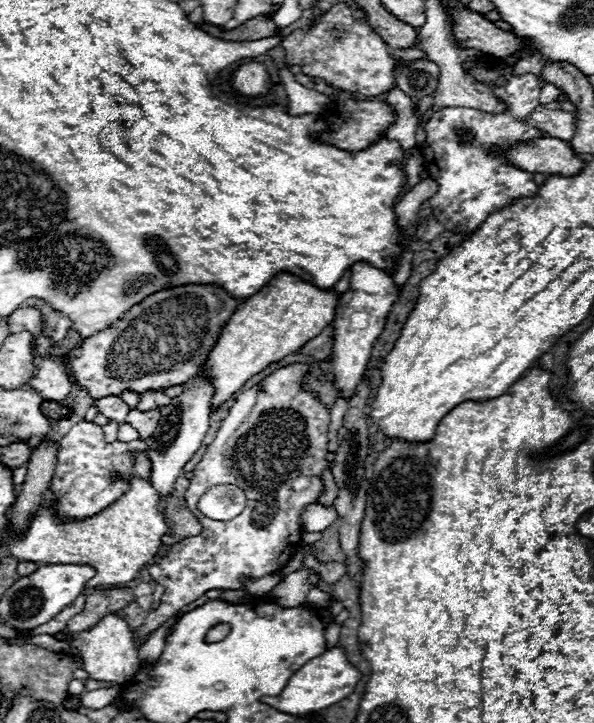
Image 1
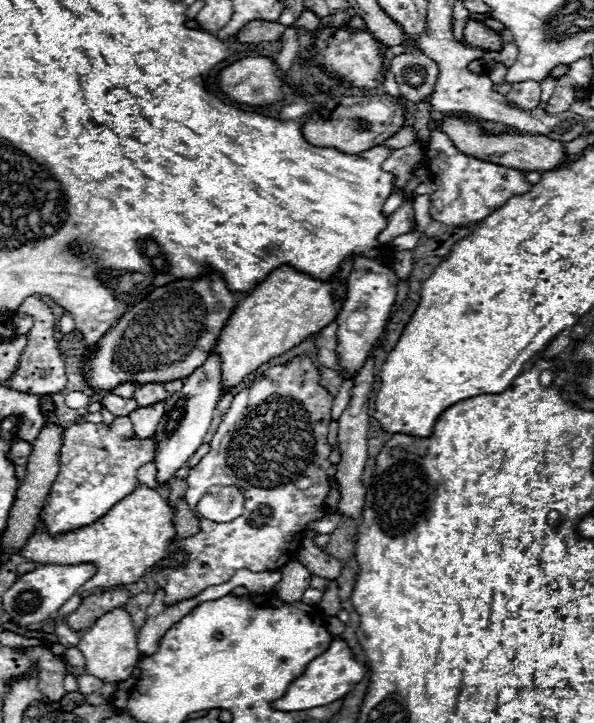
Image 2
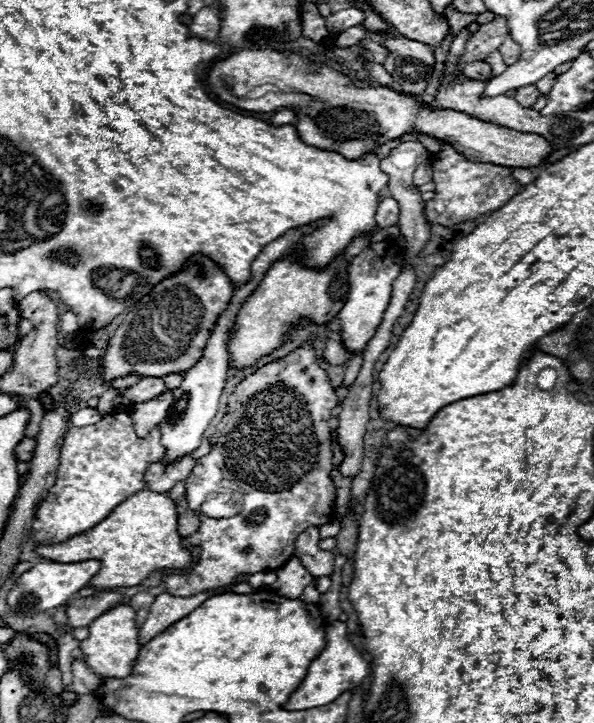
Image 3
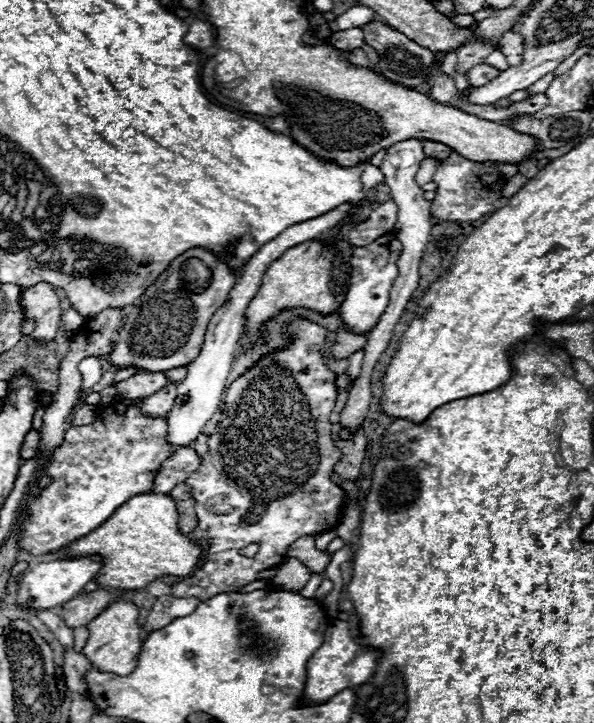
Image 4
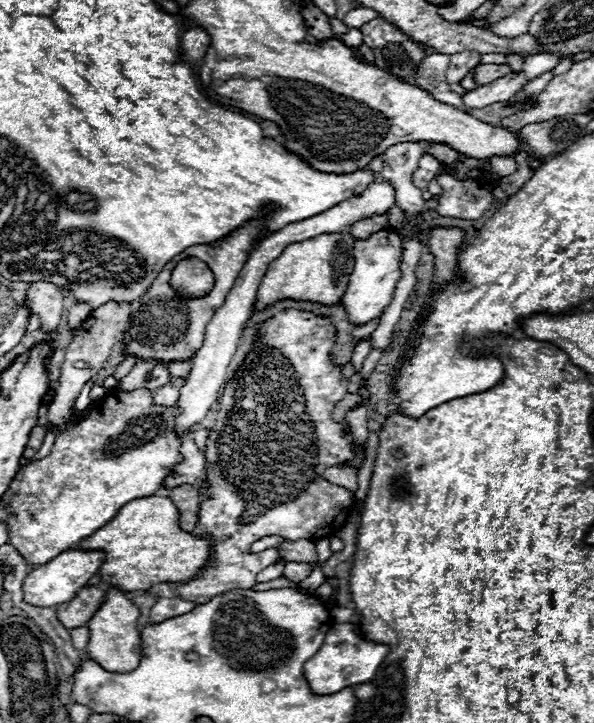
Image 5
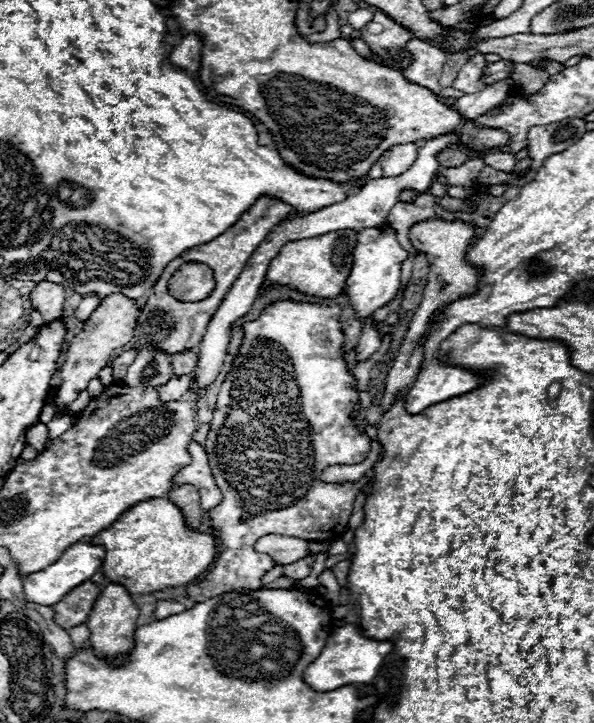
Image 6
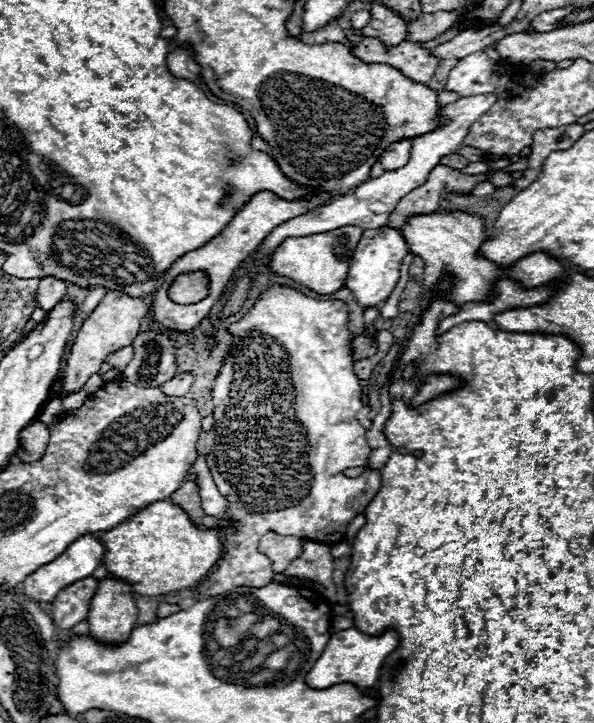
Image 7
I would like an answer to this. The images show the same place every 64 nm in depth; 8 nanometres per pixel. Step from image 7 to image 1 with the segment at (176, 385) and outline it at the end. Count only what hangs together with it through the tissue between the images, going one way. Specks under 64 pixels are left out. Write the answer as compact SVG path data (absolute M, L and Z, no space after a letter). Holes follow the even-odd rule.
M132 410L128 414L130 418L130 426L134 426L140 434L140 440L146 440L152 436L158 420L160 420L160 410L148 410L148 412L140 412L140 410Z

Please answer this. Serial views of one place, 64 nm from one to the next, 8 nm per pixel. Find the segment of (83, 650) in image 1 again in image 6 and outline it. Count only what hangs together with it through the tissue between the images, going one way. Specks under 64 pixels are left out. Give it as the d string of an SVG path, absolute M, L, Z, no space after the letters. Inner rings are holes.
M104 584L102 592L96 598L92 612L86 620L86 626L90 628L90 646L102 658L120 658L120 656L128 654L130 648L134 646L136 618L138 618L138 608L136 608L130 592L120 584Z

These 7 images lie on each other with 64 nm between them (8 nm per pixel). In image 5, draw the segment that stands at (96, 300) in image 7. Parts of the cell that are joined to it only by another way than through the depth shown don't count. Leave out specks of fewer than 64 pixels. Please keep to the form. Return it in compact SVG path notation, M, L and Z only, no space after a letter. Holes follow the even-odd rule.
M76 304L76 306L70 310L68 320L70 320L72 326L80 326L88 316L90 316L90 308L88 308L88 304Z

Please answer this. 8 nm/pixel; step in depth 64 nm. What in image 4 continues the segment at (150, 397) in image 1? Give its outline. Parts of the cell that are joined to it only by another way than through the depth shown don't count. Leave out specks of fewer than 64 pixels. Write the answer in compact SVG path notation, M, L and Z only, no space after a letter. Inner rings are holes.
M138 370L132 378L114 384L118 394L122 398L148 398L152 396L156 390L164 388L168 384L168 378L164 372L146 372L146 370Z

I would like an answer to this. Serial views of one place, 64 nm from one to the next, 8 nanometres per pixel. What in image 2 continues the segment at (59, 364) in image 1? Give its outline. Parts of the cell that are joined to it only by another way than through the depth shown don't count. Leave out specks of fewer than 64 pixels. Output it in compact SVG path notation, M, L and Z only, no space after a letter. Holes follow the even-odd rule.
M28 296L20 304L20 308L16 312L32 316L34 326L28 332L28 344L26 344L20 360L18 360L16 372L12 374L10 380L4 382L4 386L12 388L12 390L18 390L18 392L26 392L26 394L38 394L38 396L54 394L54 392L64 390L64 386L66 386L66 374L64 374L64 370L66 368L64 368L64 362L60 358L60 352L58 352L56 322L54 322L52 308L46 302L42 302L38 296Z

